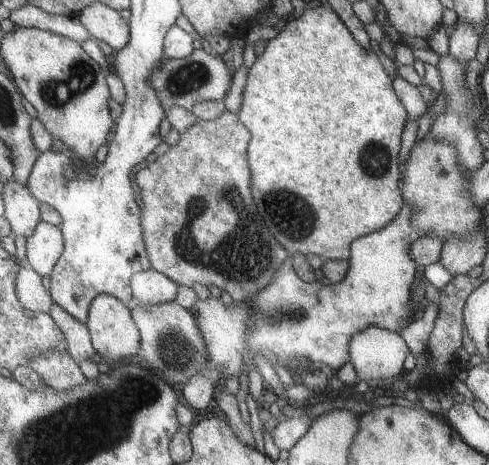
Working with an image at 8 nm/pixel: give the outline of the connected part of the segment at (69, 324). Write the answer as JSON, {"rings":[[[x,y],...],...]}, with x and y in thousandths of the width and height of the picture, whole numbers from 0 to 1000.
{"rings":[[[108,652],[100,675],[108,688],[125,703],[125,714],[139,729],[137,757],[149,766],[149,774],[157,783],[172,774],[190,774],[200,768],[196,753],[190,748],[188,727],[182,708],[174,697],[166,697],[157,684],[149,684],[145,675],[137,675],[125,658]]]}

